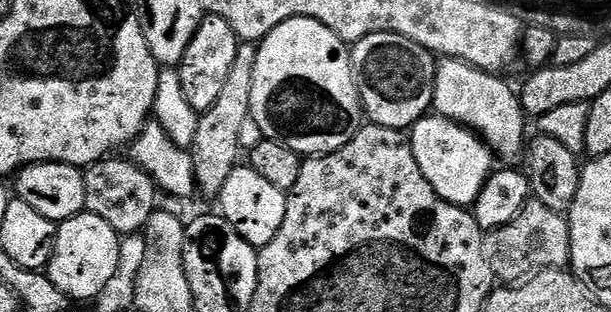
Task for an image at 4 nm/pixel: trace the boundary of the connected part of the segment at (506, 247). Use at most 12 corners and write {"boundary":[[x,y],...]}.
{"boundary":[[532,197],[486,232],[485,261],[515,285],[570,264],[571,224]]}

